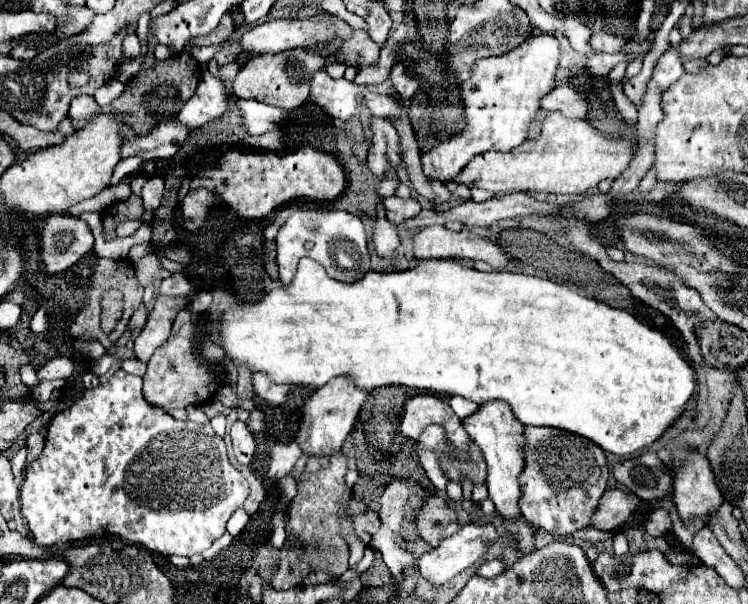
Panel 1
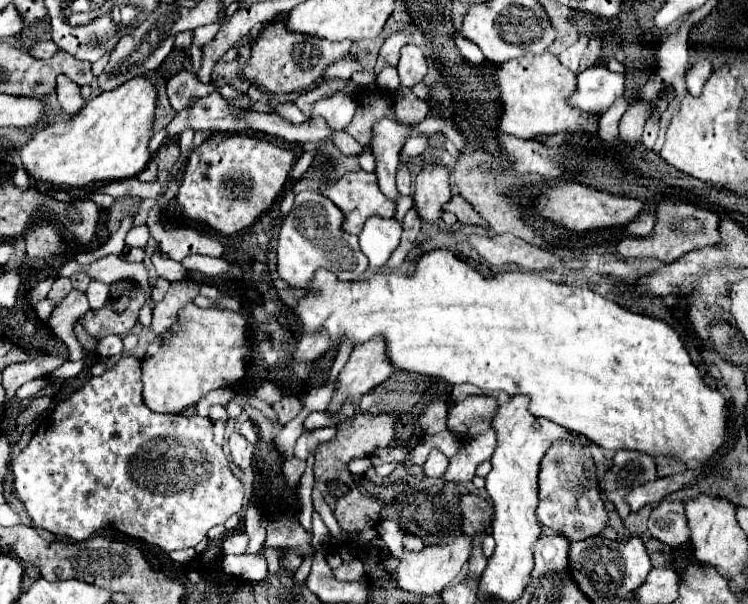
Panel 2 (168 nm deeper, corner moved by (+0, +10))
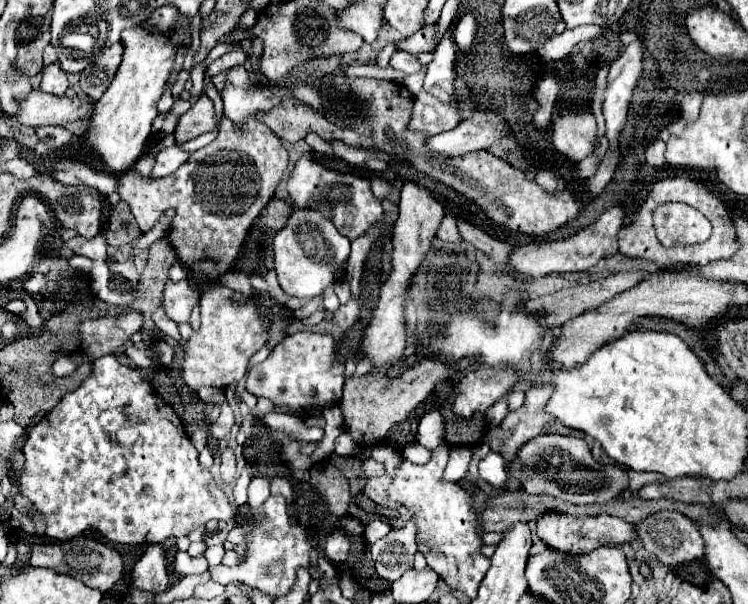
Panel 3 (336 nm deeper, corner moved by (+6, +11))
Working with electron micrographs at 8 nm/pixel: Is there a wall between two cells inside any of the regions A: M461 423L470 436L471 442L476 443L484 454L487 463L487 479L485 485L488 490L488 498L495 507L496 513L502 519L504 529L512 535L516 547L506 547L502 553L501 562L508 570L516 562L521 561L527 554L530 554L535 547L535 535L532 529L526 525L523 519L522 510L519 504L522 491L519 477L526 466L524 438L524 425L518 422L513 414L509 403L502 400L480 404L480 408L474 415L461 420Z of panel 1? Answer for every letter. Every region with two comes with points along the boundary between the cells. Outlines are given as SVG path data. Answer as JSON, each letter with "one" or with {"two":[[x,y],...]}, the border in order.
{"A":"one"}

